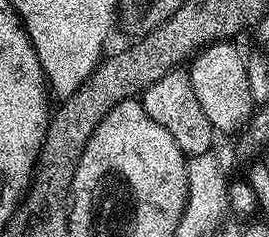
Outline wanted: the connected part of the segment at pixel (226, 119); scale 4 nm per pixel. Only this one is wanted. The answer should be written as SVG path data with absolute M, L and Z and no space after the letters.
M231 41L211 43L190 60L189 70L193 81L193 93L197 93L205 117L214 125L216 132L238 132L251 118L253 104L249 93L249 73L244 52L235 48Z

